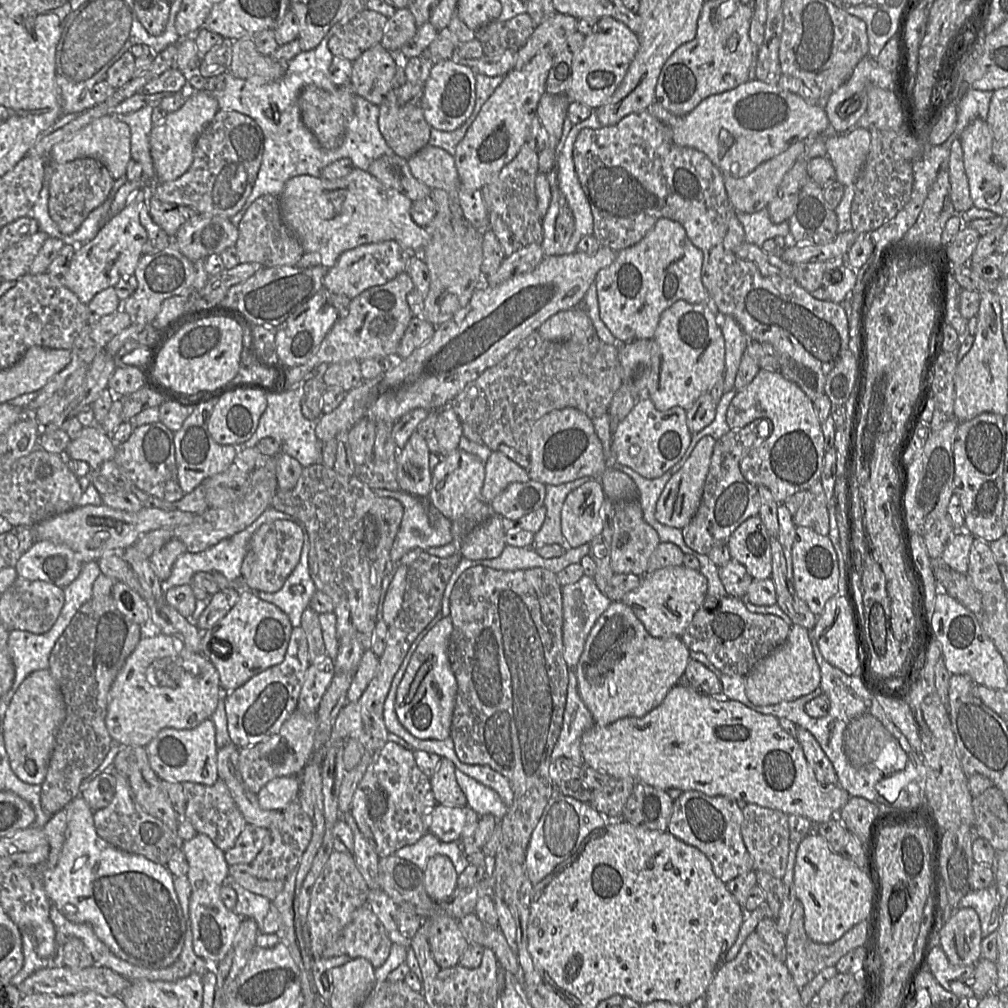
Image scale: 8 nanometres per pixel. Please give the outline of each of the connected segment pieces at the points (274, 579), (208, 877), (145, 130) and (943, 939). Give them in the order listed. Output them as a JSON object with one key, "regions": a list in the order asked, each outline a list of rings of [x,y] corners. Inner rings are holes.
{"regions":[[[[274,520],[263,524],[252,536],[249,550],[254,553],[245,587],[253,592],[275,593],[299,562],[304,535],[300,526],[288,520]]],[[[198,833],[191,840],[184,841],[182,849],[189,863],[187,876],[192,887],[190,918],[193,948],[199,957],[216,966],[231,949],[243,920],[224,905],[220,896],[221,887],[229,882],[230,866],[225,860],[225,852],[206,834]]],[[[151,105],[118,118],[129,125],[131,131],[131,159],[127,165],[126,178],[133,181],[142,176],[150,185],[156,183],[156,171],[150,150],[150,132],[153,127]]],[[[970,907],[956,909],[939,931],[939,946],[954,966],[975,965],[981,958],[982,941],[980,920],[977,912]]]]}

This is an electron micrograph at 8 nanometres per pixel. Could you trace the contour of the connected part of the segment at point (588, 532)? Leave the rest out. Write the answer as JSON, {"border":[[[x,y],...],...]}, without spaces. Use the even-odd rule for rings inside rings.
{"border":[[[594,479],[567,495],[561,509],[561,532],[568,548],[588,544],[603,531],[605,500],[602,484]]]}

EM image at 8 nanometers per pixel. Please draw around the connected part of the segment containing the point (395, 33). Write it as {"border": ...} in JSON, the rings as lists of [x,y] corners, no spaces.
{"border":[[[407,7],[396,9],[387,19],[379,43],[390,53],[398,54],[400,48],[414,36],[417,29],[414,17]]]}

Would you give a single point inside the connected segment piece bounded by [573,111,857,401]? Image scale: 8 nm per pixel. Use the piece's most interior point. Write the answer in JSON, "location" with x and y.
{"location":[632,173]}

